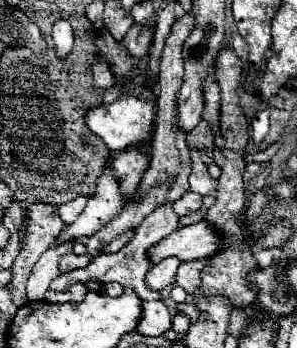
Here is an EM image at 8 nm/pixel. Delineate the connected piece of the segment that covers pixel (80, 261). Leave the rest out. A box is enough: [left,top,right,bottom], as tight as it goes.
[60,252,92,272]

